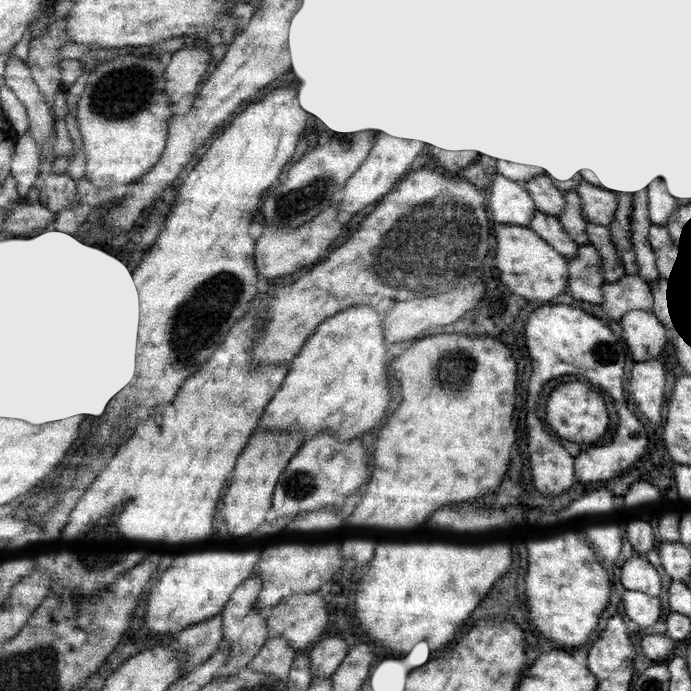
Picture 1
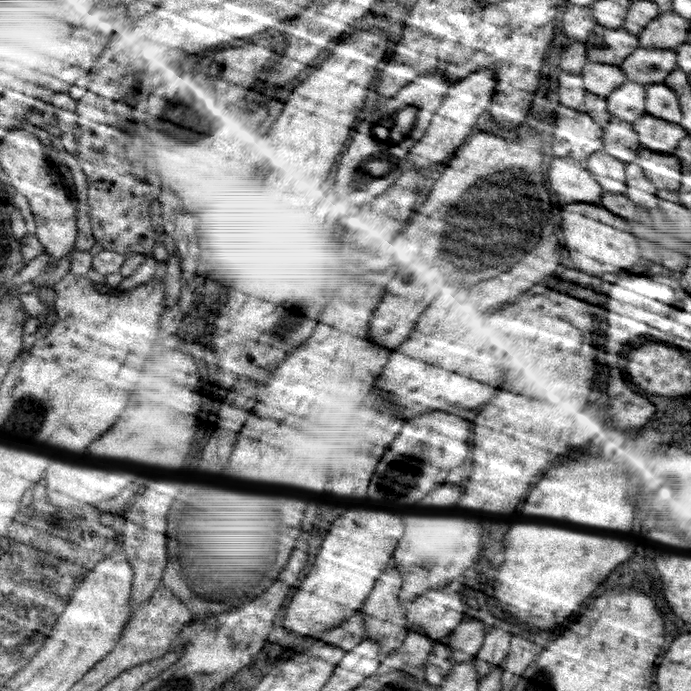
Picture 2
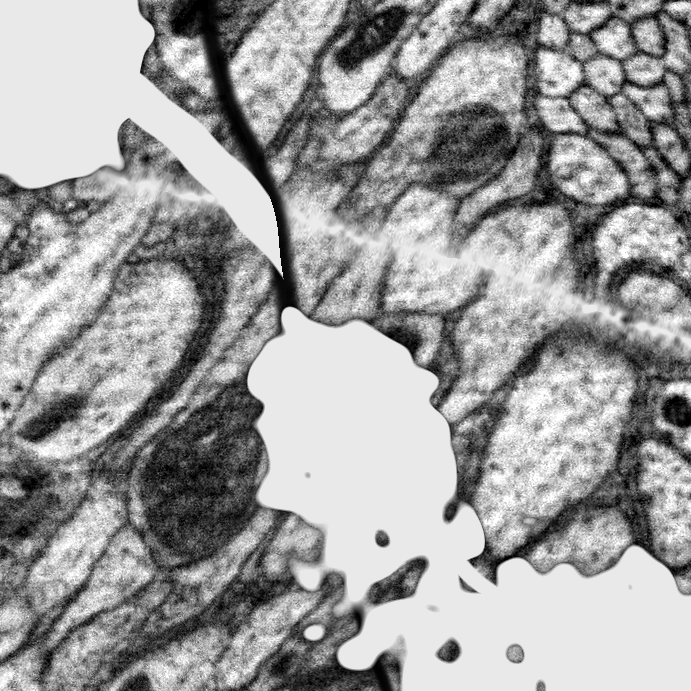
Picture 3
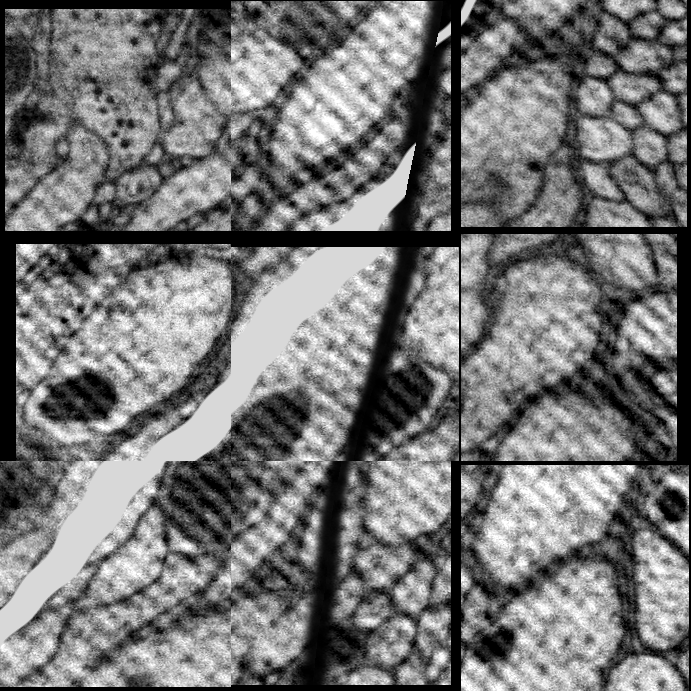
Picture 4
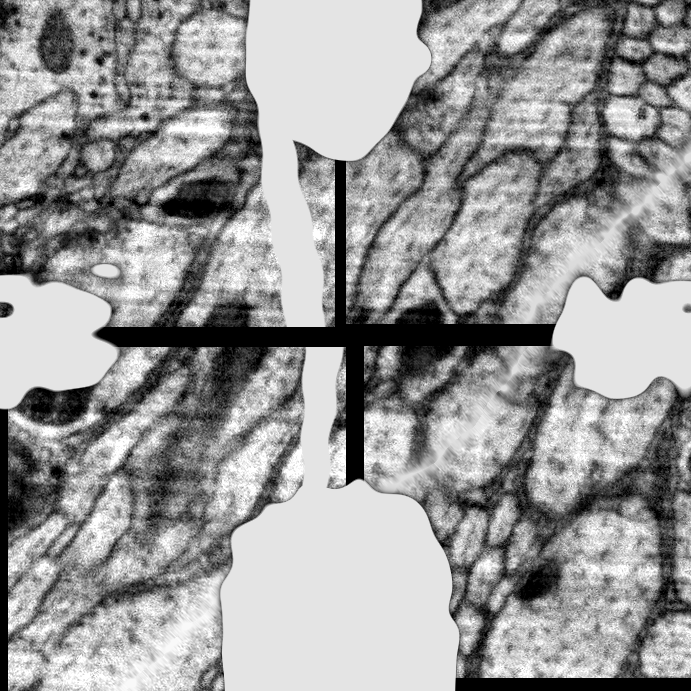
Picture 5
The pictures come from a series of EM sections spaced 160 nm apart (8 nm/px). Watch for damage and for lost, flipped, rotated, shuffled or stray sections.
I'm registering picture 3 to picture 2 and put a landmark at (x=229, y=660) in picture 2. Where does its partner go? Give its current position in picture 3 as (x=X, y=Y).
(x=185, y=619)

